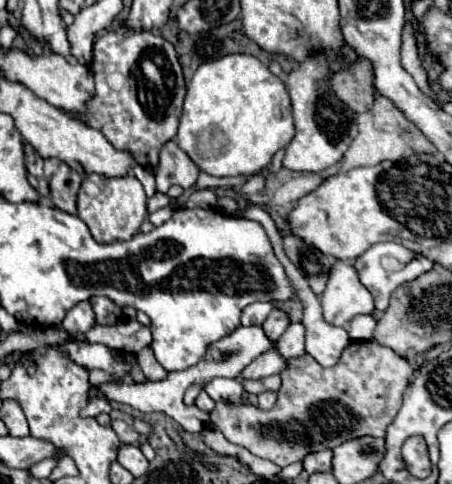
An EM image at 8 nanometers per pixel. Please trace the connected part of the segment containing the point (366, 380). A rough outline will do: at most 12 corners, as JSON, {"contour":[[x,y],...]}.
{"contour":[[350,342],[290,358],[272,410],[216,402],[210,422],[278,466],[384,438],[412,378]]}

